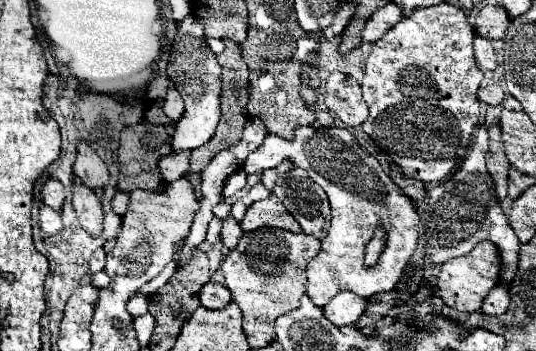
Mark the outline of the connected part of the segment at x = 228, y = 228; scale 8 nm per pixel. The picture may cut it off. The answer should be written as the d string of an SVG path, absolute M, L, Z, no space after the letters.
M229 215L229 217L223 221L223 229L221 229L221 239L223 239L223 245L225 245L227 249L233 249L233 247L239 243L241 235L243 235L243 231L241 231L239 223L237 223L237 221Z

